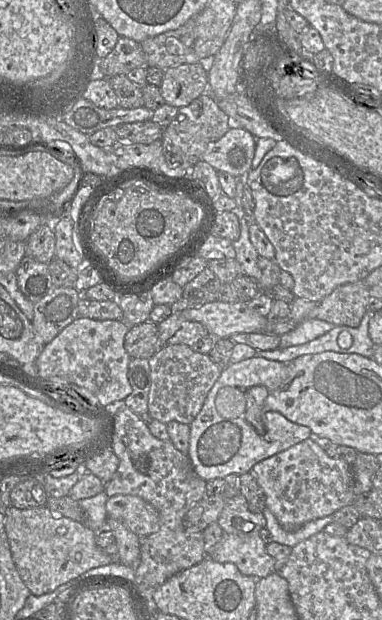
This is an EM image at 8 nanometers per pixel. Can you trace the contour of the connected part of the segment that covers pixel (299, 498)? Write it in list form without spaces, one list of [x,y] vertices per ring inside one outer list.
[[[311,437],[260,461],[252,472],[265,493],[266,507],[289,532],[309,521],[332,515],[356,499],[351,465],[328,456]]]

